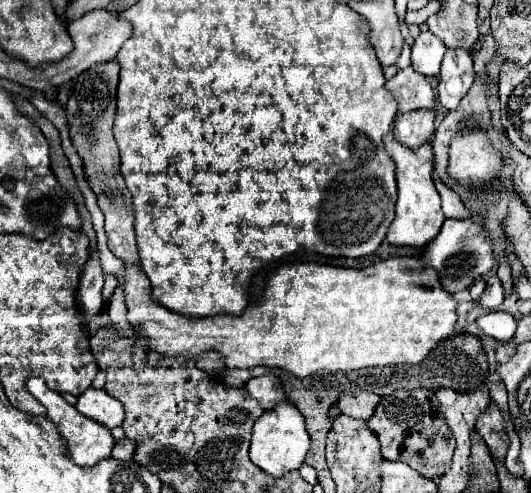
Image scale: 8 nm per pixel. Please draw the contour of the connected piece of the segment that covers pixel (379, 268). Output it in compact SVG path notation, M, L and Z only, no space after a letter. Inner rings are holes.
M393 257L375 263L367 269L345 269L321 263L289 263L273 269L265 281L265 295L247 305L241 315L215 315L215 317L185 317L173 313L159 303L151 301L149 279L135 263L125 263L123 283L127 321L137 327L137 335L149 349L163 355L183 355L195 361L209 351L223 355L225 367L251 369L257 365L279 367L295 377L307 377L321 369L353 371L363 367L385 367L395 363L419 363L427 353L445 337L455 333L457 303L453 295L445 293L439 277L431 267L423 269L417 257ZM139 311L149 311L149 319L139 319Z

